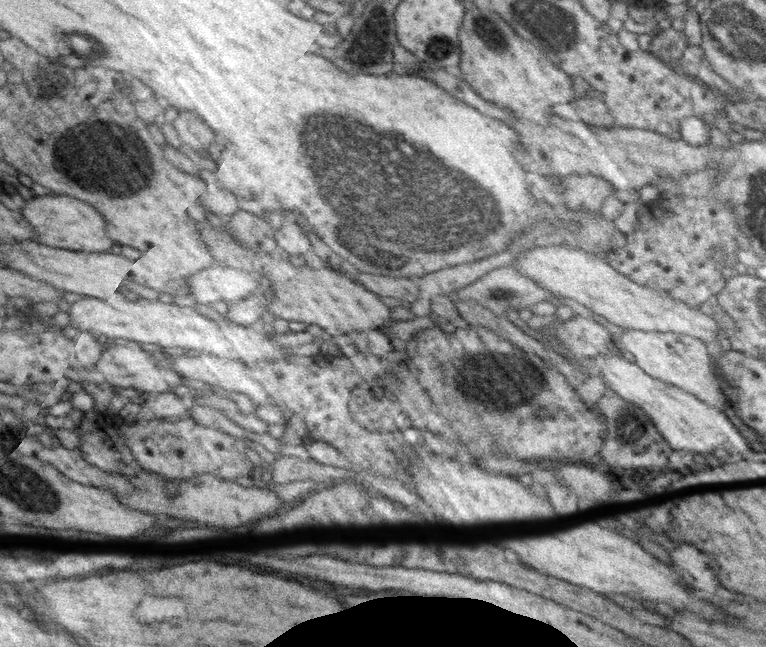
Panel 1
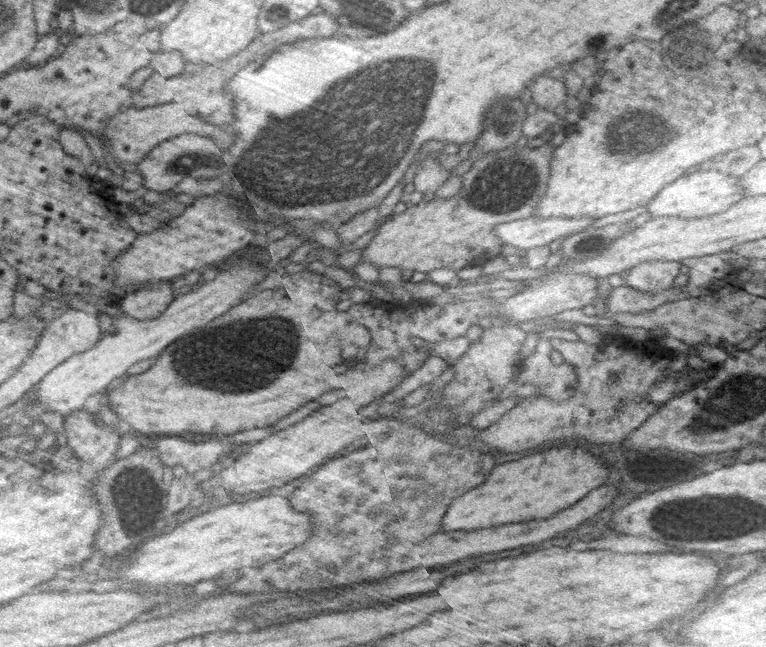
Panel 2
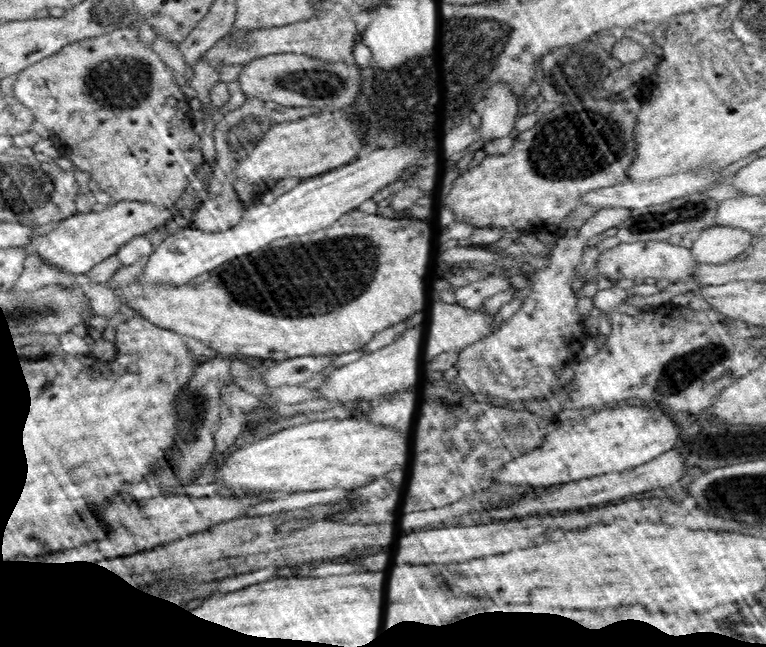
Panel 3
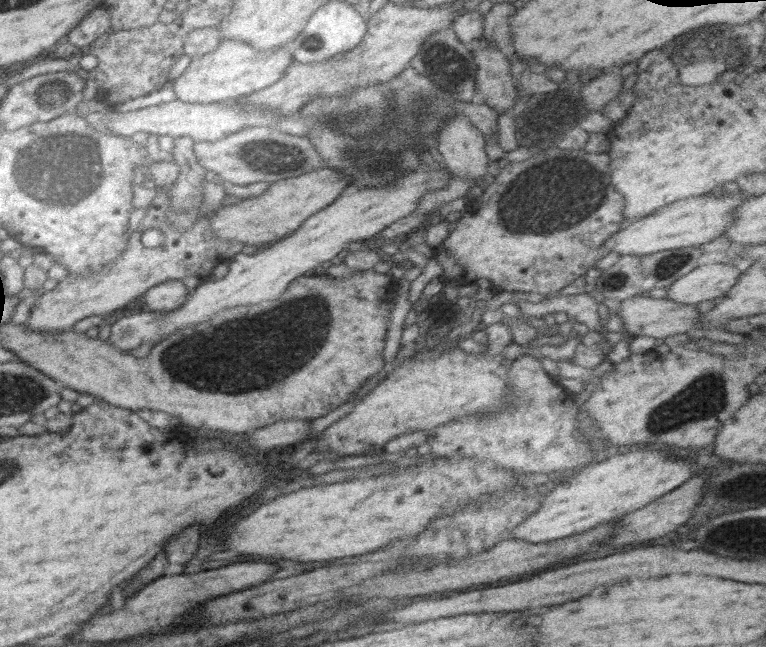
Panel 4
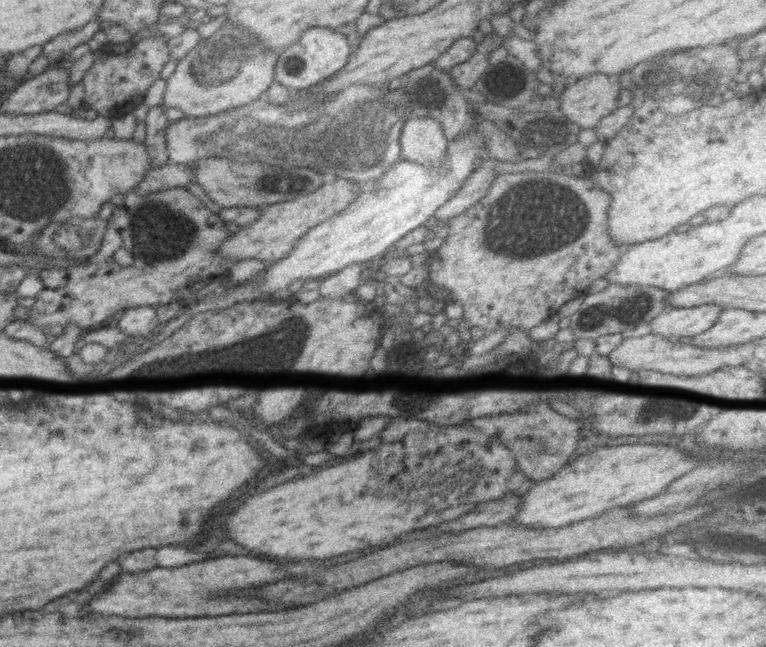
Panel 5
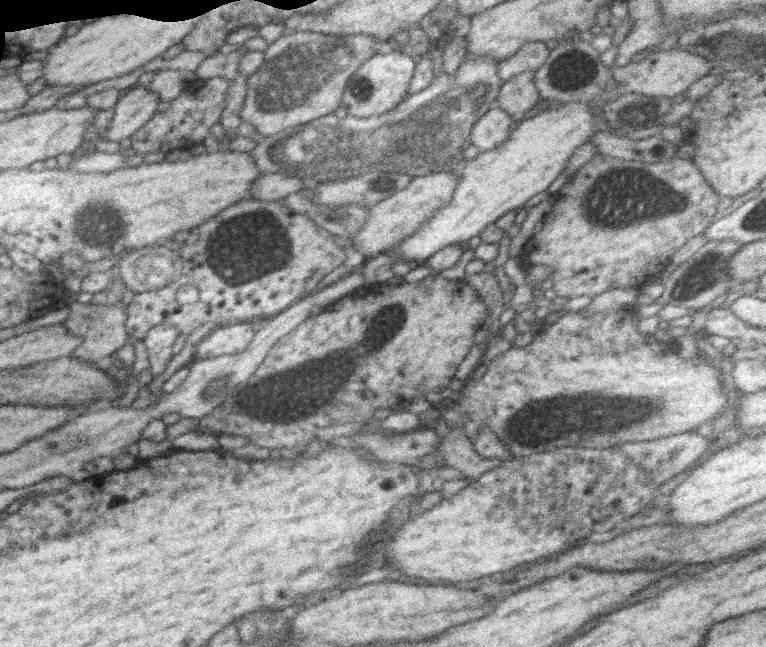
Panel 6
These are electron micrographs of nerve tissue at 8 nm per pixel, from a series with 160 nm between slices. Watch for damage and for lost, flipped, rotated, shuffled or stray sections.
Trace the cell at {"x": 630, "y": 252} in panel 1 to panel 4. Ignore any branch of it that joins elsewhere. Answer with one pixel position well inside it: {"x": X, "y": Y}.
{"x": 60, "y": 187}

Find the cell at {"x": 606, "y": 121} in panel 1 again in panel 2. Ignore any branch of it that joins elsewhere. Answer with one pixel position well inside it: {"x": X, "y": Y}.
{"x": 160, "y": 89}

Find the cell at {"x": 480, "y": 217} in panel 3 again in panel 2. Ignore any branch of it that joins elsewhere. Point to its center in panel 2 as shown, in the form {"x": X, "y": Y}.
{"x": 447, "y": 234}

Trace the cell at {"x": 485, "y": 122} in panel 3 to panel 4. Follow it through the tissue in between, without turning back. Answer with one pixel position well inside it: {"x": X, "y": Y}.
{"x": 461, "y": 146}

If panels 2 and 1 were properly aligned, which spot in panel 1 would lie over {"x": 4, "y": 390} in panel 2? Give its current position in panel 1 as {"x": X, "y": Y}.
{"x": 736, "y": 414}

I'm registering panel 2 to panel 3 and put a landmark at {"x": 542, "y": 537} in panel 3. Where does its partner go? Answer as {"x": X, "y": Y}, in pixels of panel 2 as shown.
{"x": 508, "y": 571}

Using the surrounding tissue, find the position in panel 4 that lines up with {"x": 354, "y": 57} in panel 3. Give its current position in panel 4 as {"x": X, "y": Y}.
{"x": 288, "y": 129}

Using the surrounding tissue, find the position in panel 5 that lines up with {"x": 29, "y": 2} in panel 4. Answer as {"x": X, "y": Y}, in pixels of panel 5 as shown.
{"x": 12, "y": 6}

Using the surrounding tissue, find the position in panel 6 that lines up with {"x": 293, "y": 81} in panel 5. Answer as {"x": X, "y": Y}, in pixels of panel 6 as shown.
{"x": 361, "y": 94}

